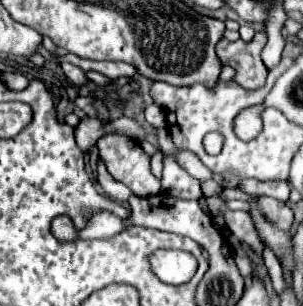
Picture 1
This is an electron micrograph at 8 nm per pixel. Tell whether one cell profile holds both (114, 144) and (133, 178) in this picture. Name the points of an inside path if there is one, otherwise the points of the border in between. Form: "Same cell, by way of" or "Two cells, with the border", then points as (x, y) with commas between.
Same cell, by way of (127, 157), (130, 177)

